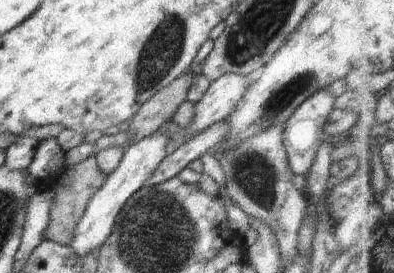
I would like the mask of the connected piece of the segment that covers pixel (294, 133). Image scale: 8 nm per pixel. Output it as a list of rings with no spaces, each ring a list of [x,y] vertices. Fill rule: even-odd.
[[[336,87],[320,90],[310,98],[304,100],[300,108],[297,108],[293,115],[283,124],[283,146],[288,155],[289,167],[293,175],[307,175],[314,162],[317,150],[325,136],[323,125],[334,109],[333,103],[336,96]]]

